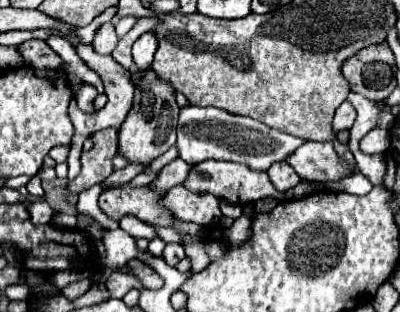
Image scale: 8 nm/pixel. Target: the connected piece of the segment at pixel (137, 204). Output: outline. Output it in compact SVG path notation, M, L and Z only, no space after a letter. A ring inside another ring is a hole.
M124 185L124 187L102 191L100 209L116 221L122 215L134 215L140 221L168 227L174 221L174 215L170 211L164 211L158 207L160 197L162 197L162 193L150 191L148 187Z

